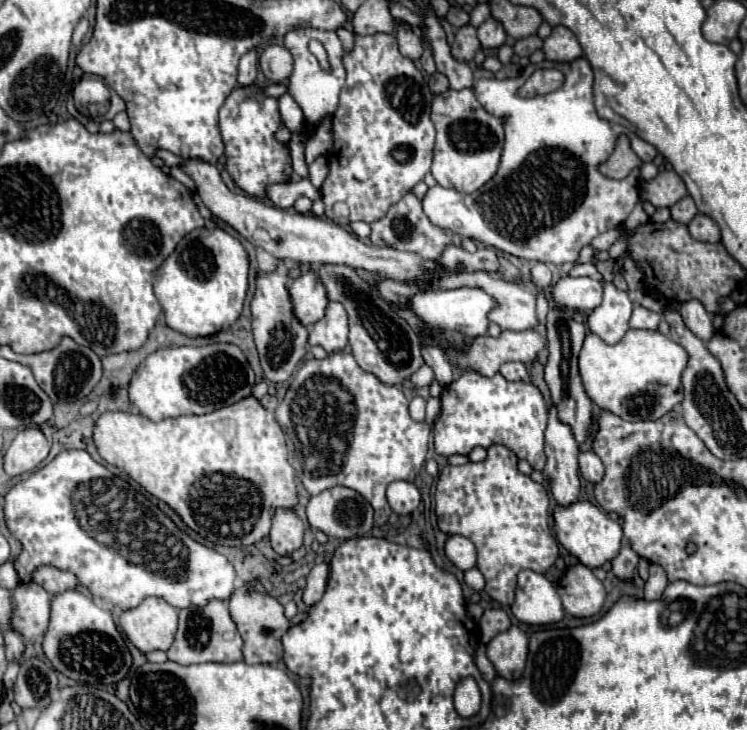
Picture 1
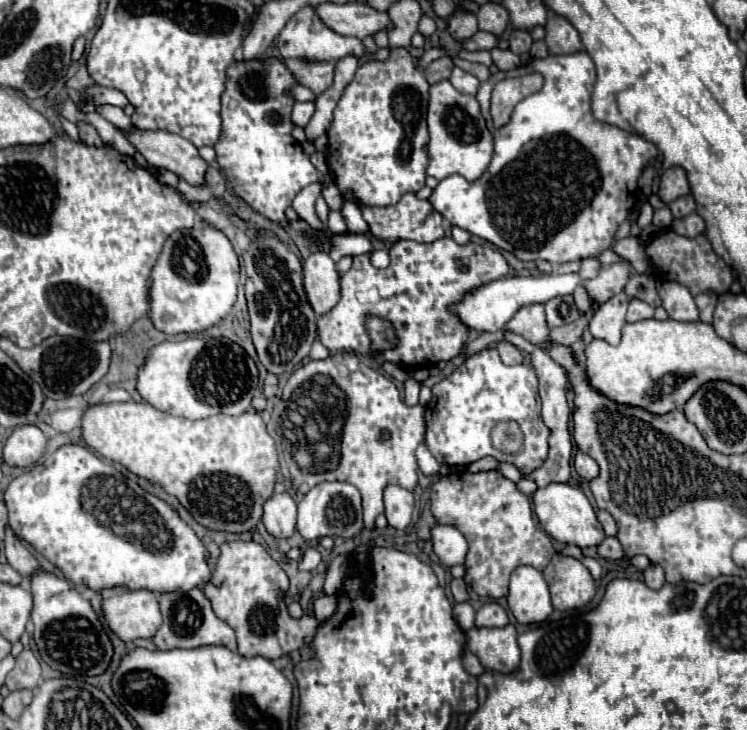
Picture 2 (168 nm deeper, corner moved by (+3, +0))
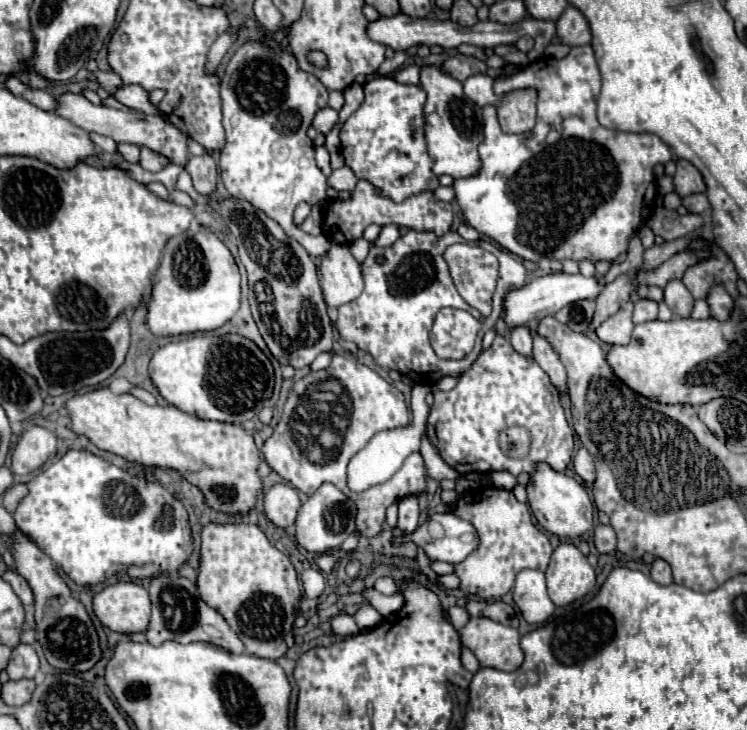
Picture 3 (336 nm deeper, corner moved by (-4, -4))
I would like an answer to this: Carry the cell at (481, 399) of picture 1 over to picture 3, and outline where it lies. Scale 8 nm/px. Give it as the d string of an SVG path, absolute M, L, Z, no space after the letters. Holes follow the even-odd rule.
M496 335L490 349L480 353L452 391L434 393L426 435L440 457L460 475L492 471L510 471L512 475L534 473L538 463L548 463L554 471L564 473L574 449L574 431L564 417L548 375L532 357L518 355L500 335ZM512 425L530 431L532 445L526 459L508 459L498 449L498 433Z

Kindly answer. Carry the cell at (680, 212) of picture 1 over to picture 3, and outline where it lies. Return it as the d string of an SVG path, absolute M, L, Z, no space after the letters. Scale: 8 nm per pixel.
M698 193L698 195L688 195L682 199L682 205L690 211L690 213L706 213L710 209L710 203L706 199L704 193Z

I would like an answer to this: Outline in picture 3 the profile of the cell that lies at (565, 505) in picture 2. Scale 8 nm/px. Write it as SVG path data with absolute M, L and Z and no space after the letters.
M538 463L526 489L528 489L528 505L534 513L534 517L538 519L538 523L546 531L558 535L560 539L576 539L592 529L594 505L592 505L586 489L574 477L568 477L564 473L556 473L546 463Z

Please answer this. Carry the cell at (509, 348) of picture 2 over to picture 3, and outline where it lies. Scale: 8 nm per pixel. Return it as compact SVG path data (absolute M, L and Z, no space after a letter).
M514 327L510 343L516 349L516 353L520 353L524 357L532 355L532 333L526 327Z

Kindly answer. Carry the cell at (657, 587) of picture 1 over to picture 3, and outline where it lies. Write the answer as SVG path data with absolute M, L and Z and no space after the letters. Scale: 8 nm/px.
M656 559L652 563L652 579L660 585L670 585L672 583L672 571L670 571L670 565L662 559Z

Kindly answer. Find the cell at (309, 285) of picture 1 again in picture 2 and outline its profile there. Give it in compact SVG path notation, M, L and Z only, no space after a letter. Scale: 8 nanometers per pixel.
M315 251L303 261L303 285L317 315L327 313L341 297L337 263L327 251Z

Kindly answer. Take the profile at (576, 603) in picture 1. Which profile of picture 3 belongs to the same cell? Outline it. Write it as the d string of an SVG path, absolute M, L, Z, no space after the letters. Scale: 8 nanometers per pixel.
M560 543L546 569L546 585L552 603L556 607L566 607L594 589L596 573L578 547Z

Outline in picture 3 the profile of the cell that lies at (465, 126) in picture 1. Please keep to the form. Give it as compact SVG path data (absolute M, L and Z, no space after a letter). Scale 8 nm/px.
M424 67L420 73L420 87L426 91L428 99L424 105L426 117L426 143L428 153L434 159L432 171L440 175L450 175L454 179L472 177L480 171L478 145L484 141L484 119L482 109L464 95L462 83L440 71L440 67Z

